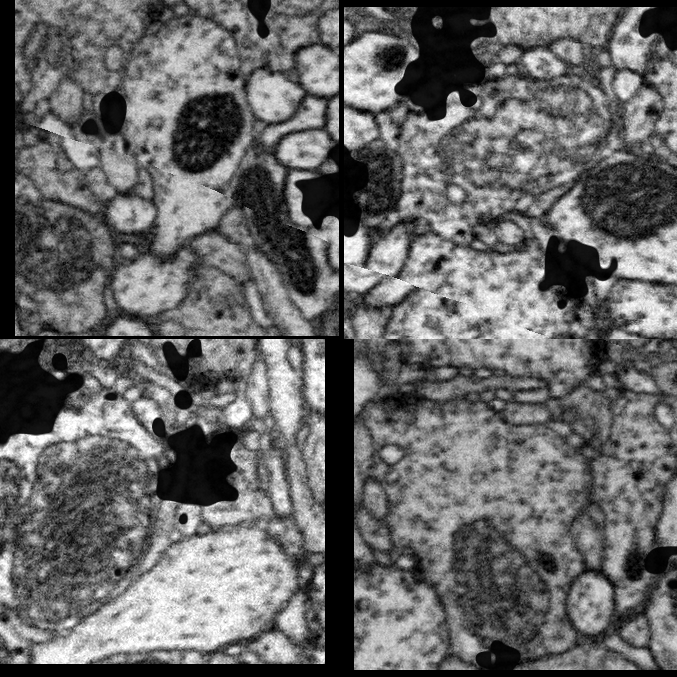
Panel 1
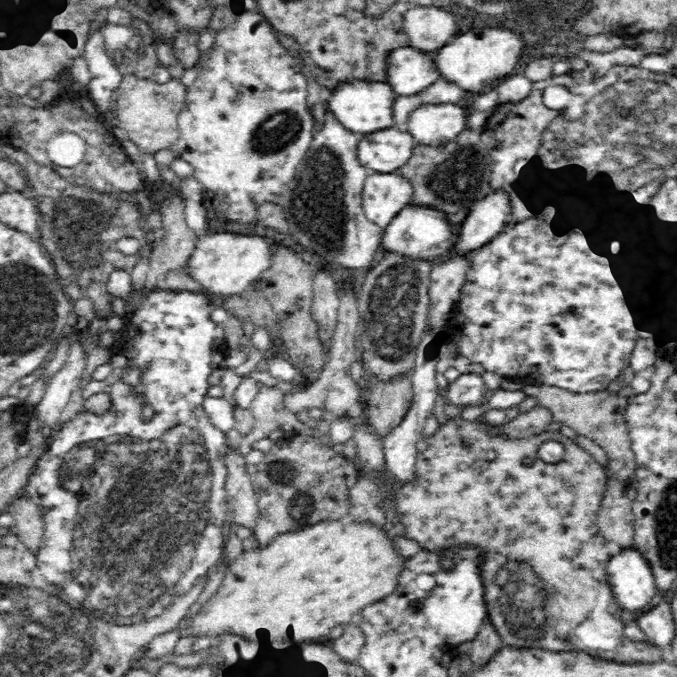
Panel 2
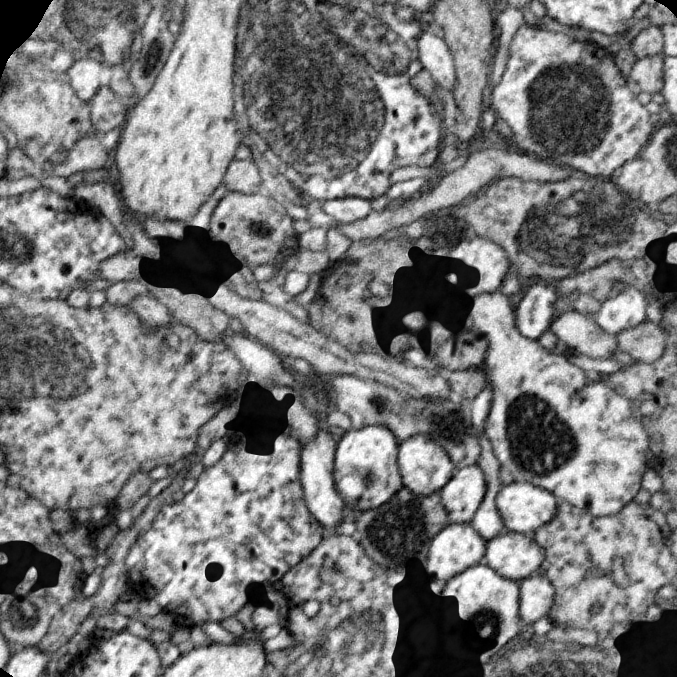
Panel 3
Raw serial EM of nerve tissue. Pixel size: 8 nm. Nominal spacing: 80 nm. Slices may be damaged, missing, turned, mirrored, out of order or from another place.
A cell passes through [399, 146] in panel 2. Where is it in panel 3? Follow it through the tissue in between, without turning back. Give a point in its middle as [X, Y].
[463, 494]

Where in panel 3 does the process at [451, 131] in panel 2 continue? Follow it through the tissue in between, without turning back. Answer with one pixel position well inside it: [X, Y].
[455, 547]

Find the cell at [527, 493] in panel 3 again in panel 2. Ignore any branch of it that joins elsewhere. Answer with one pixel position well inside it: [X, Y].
[362, 106]

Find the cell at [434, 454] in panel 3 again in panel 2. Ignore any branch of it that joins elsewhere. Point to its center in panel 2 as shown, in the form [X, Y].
[384, 194]

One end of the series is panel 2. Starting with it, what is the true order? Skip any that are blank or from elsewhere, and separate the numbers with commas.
2, 1, 3

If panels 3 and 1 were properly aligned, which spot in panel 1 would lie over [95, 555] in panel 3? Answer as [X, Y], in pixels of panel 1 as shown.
[604, 397]

